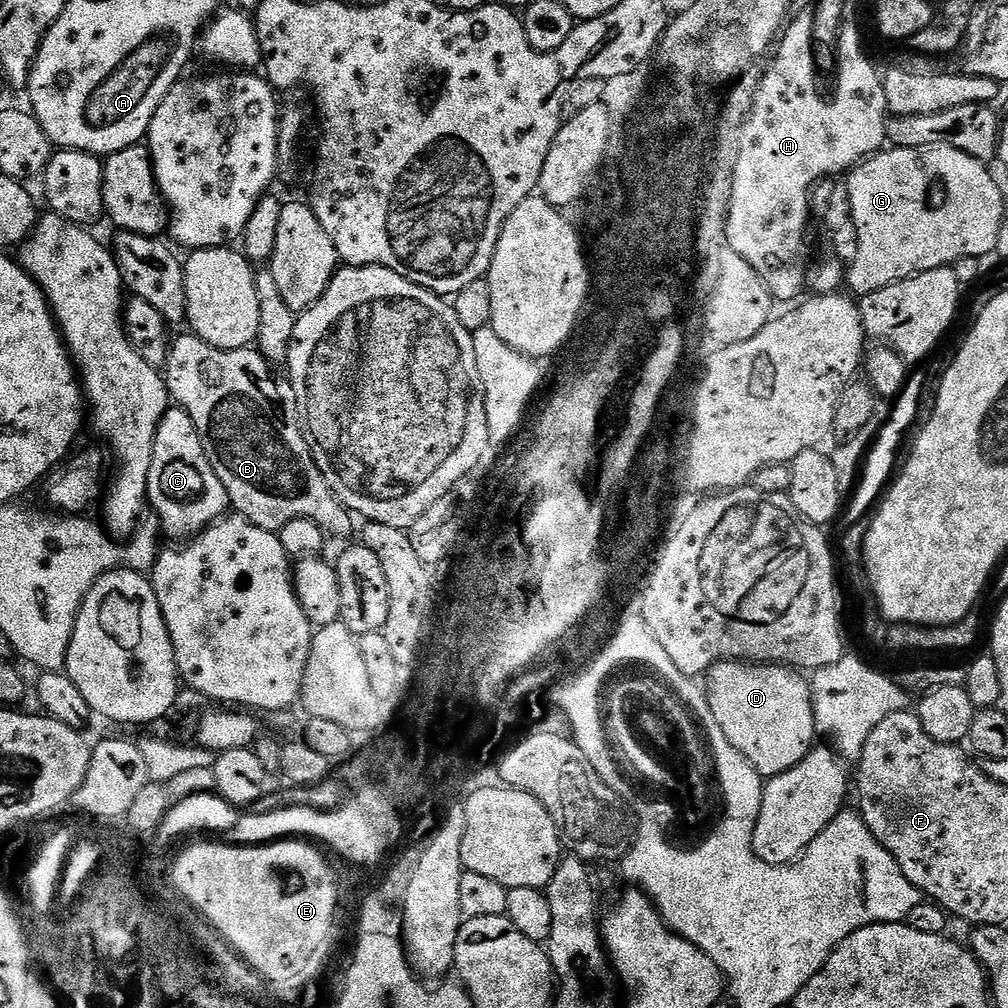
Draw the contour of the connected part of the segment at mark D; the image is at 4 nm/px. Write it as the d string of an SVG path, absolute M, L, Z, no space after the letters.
M725 660L715 664L706 673L706 691L710 710L722 726L722 734L730 738L734 747L760 771L761 776L771 778L790 770L806 754L811 752L818 733L815 726L815 716L812 713L811 690L809 681L802 678L799 671L779 664L757 664L755 662L737 662Z

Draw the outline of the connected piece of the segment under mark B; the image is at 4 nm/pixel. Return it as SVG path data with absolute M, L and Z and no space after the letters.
M195 334L187 335L188 336L180 336L177 340L175 337L175 339L171 341L168 349L168 362L166 365L168 395L179 407L185 408L190 414L198 430L198 434L202 438L204 448L208 452L210 462L222 482L222 486L226 486L229 505L231 505L239 515L245 516L254 526L258 526L267 532L279 534L282 530L282 526L286 526L286 522L309 520L310 522L314 522L319 528L324 529L329 537L350 535L352 532L352 520L354 521L353 513L344 507L343 502L336 496L336 491L328 485L326 478L322 474L322 470L318 466L318 462L314 458L312 448L308 444L306 429L302 423L300 404L296 401L291 380L285 378L281 373L280 377L279 374L276 373L279 371L277 371L273 365L269 364L267 358L255 347L249 346L239 348L238 350L222 350L221 348L210 346L205 340L200 339L200 337Z

